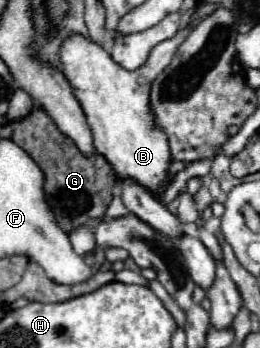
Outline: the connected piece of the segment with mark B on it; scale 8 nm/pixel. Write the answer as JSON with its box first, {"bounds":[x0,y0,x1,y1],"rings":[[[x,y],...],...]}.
{"bounds":[60,25,194,193],"rings":[[[194,25],[178,31],[172,39],[156,45],[148,57],[148,61],[138,71],[122,69],[110,53],[102,49],[102,45],[94,43],[84,35],[68,35],[60,45],[60,63],[62,73],[68,79],[74,97],[80,101],[86,123],[90,125],[94,137],[94,149],[102,153],[116,171],[116,177],[134,177],[140,185],[146,185],[152,193],[166,181],[166,171],[170,165],[168,141],[154,129],[154,121],[150,121],[150,85],[158,73],[170,65],[170,57],[174,57],[174,49],[182,43],[182,37],[190,33]]]}

